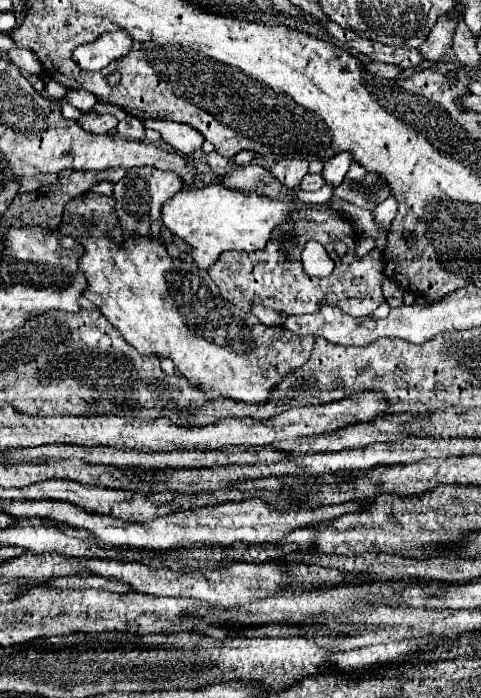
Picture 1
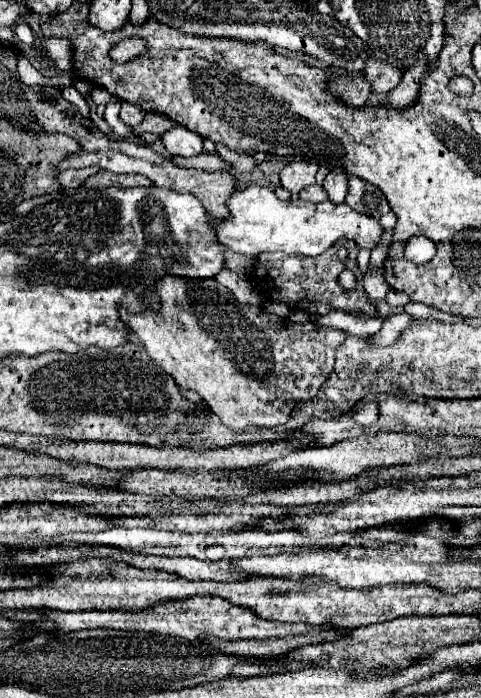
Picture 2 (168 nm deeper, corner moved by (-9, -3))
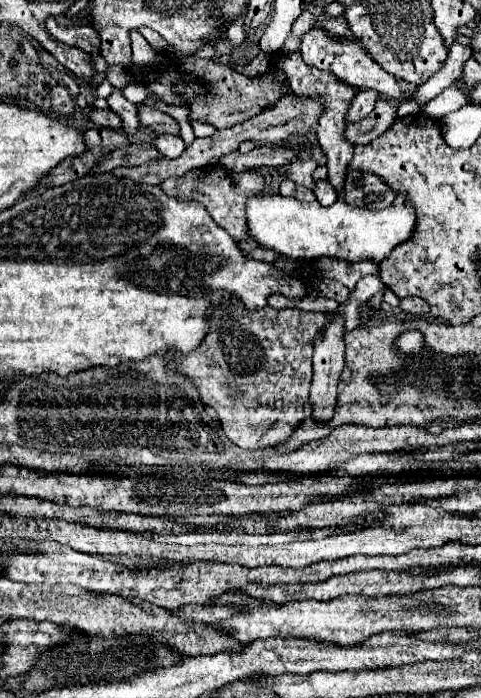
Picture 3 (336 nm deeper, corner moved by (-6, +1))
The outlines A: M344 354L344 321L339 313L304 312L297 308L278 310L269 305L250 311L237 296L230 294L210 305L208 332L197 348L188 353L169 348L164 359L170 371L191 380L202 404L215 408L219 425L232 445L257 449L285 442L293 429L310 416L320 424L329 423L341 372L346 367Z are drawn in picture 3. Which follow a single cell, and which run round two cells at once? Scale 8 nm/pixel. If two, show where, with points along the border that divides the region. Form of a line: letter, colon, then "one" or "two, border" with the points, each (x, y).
A: two, border (333, 315), (314, 340), (311, 357), (312, 376), (309, 391), (311, 415)

